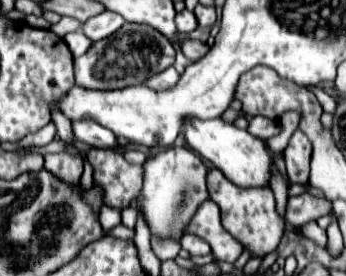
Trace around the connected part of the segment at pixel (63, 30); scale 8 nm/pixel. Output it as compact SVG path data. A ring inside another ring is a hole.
M62 18L60 22L58 22L58 28L50 28L56 36L60 36L60 38L64 38L68 32L76 32L78 28L80 28L82 24L78 22L78 20L74 20L74 18Z

